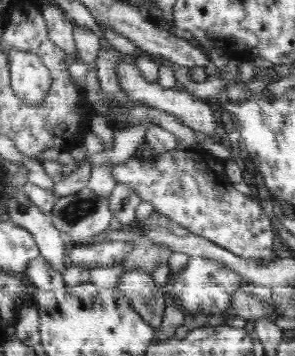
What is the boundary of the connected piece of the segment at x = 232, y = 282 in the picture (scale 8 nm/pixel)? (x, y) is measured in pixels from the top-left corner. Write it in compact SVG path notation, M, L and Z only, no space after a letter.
M193 255L189 257L188 265L184 271L168 276L161 293L165 297L173 295L186 316L196 315L196 313L204 313L204 315L225 314L226 309L230 307L230 299L240 289L243 280L242 276L227 269L222 263L214 259Z

